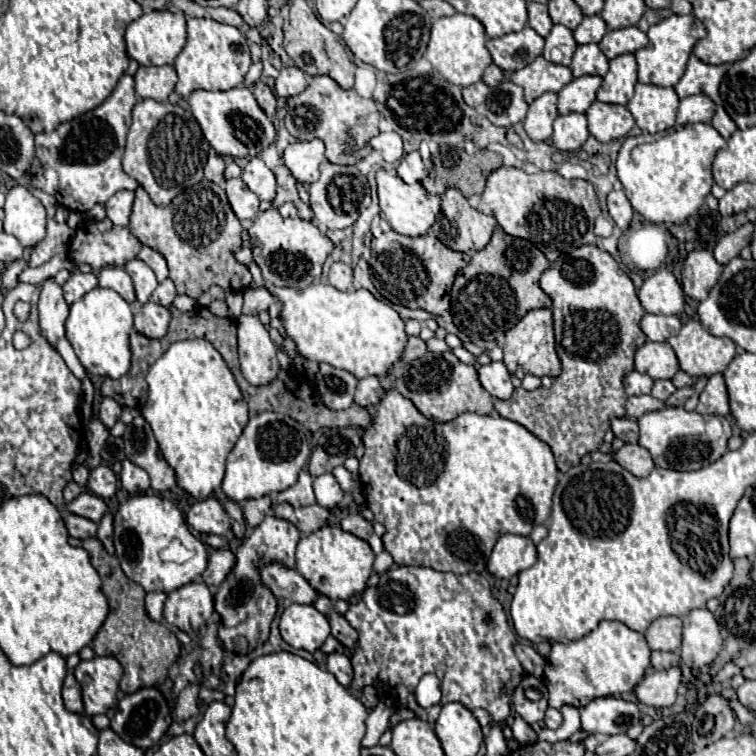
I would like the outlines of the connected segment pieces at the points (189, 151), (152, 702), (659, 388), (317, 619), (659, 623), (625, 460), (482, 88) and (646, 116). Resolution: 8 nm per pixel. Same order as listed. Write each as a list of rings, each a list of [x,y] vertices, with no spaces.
[[[140,100],[132,110],[132,126],[122,168],[148,192],[156,206],[168,206],[178,192],[202,180],[208,150],[210,144],[190,110],[184,110],[180,104]]]
[[[140,688],[134,694],[128,694],[120,700],[118,704],[118,712],[110,722],[110,728],[128,744],[134,744],[142,750],[150,748],[152,744],[156,744],[162,734],[168,730],[168,726],[172,724],[172,716],[168,710],[168,704],[164,700],[164,696],[156,690],[156,688]]]
[[[654,380],[654,388],[652,388],[652,396],[658,400],[666,400],[672,392],[674,392],[674,384],[670,380]]]
[[[290,604],[280,616],[280,634],[292,648],[316,652],[330,636],[328,618],[314,606]]]
[[[674,616],[656,618],[644,632],[644,636],[650,650],[676,652],[680,648],[680,638],[682,638],[682,620]]]
[[[624,444],[616,454],[614,454],[614,460],[626,468],[628,472],[632,472],[634,476],[648,476],[650,470],[654,468],[654,462],[652,462],[652,456],[646,448],[638,446],[638,444]]]
[[[476,82],[476,84],[472,84],[472,86],[466,86],[466,88],[462,88],[464,102],[466,102],[468,106],[476,108],[476,106],[480,106],[480,104],[486,100],[488,90],[490,90],[490,88],[488,88],[484,82]]]
[[[638,82],[626,108],[632,112],[638,128],[656,134],[674,126],[678,114],[678,96],[674,88]]]

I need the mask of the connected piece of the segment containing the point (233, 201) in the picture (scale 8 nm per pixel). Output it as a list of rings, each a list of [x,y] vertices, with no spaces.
[[[240,178],[226,182],[226,196],[238,220],[254,218],[260,212],[260,198]]]

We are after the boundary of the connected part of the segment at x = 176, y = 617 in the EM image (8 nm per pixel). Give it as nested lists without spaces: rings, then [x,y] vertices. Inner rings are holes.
[[[200,580],[170,592],[164,604],[164,620],[192,638],[198,636],[200,626],[212,616],[212,612],[212,594]]]

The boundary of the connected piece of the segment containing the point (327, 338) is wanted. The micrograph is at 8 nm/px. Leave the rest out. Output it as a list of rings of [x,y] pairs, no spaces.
[[[250,264],[252,282],[246,290],[266,288],[276,302],[282,304],[280,320],[296,344],[296,354],[308,360],[326,362],[334,368],[352,372],[356,378],[378,376],[384,378],[388,368],[400,360],[406,346],[406,332],[402,318],[384,302],[376,300],[368,290],[340,292],[330,284],[314,282],[306,288],[278,288],[264,282],[260,269]]]

